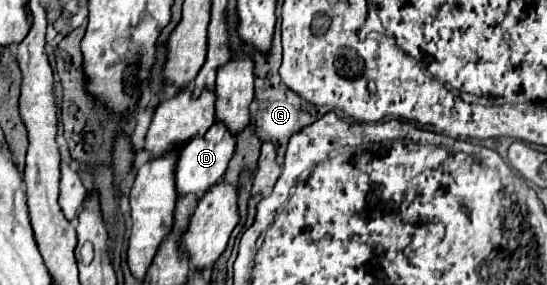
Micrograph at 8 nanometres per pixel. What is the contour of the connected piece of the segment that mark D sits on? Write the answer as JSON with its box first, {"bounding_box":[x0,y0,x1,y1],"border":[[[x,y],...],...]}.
{"bounding_box":[175,122,237,196],"border":[[[215,122],[211,126],[211,130],[207,130],[201,138],[189,140],[185,146],[181,146],[181,154],[179,154],[179,162],[177,162],[177,172],[175,172],[175,182],[177,182],[177,192],[181,196],[193,192],[197,196],[203,196],[213,184],[217,184],[225,170],[227,164],[235,152],[235,144],[237,138],[235,134],[229,134],[229,130],[225,130],[225,126],[221,126],[221,122]]]}

